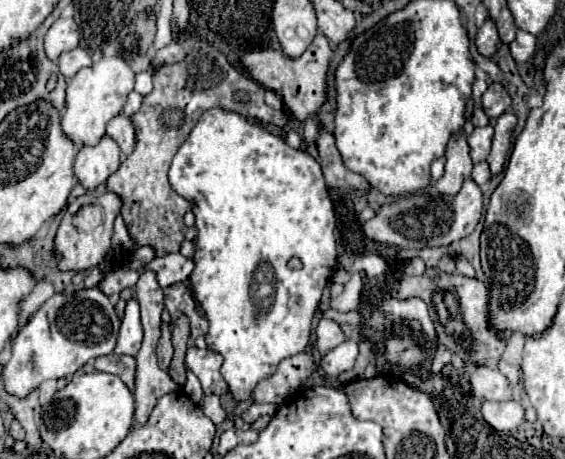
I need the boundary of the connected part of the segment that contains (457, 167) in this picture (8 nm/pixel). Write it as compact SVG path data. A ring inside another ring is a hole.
M456 133L446 149L446 171L436 181L436 189L440 195L456 195L464 183L464 179L472 173L472 159L468 155L468 143L464 135Z

